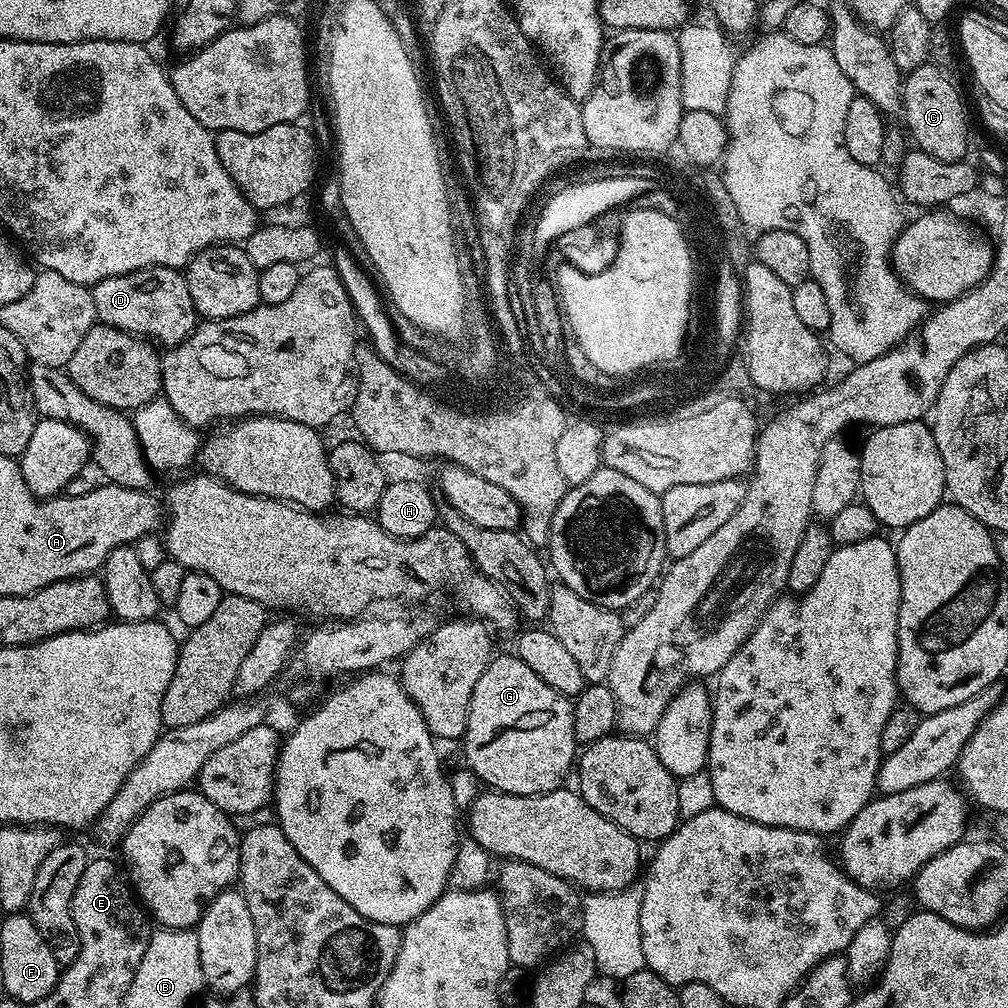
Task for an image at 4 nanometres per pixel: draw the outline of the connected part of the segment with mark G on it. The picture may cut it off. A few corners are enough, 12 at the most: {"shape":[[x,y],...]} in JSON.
{"shape":[[493,655],[462,745],[481,785],[561,787],[573,701],[519,656]]}

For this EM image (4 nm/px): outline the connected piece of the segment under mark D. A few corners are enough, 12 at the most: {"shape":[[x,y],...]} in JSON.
{"shape":[[179,269],[90,291],[99,323],[181,344],[198,323]]}

